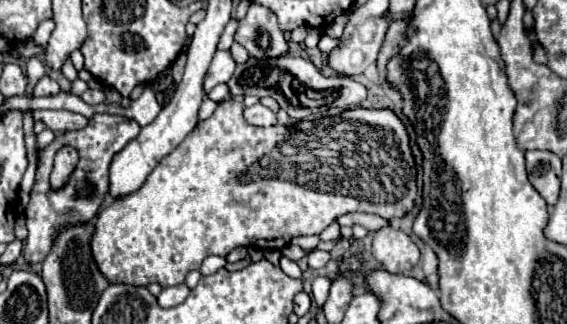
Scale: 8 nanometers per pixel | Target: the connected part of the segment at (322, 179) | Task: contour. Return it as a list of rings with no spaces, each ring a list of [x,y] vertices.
[[[223,100],[217,104],[217,110],[213,112],[213,116],[209,120],[203,120],[195,126],[195,130],[169,154],[165,156],[157,168],[147,176],[145,184],[137,190],[131,192],[127,196],[121,196],[119,200],[113,200],[113,204],[109,204],[107,208],[103,208],[95,220],[95,232],[91,236],[91,254],[95,256],[95,264],[99,264],[99,272],[103,272],[103,276],[109,282],[123,282],[123,284],[133,284],[133,286],[149,286],[151,282],[157,282],[161,288],[169,288],[175,284],[183,284],[187,272],[191,270],[199,270],[201,262],[205,256],[227,256],[233,248],[239,246],[257,246],[263,250],[283,250],[291,238],[297,236],[305,236],[305,234],[321,234],[329,224],[335,222],[337,216],[347,214],[347,212],[367,212],[367,214],[377,214],[385,220],[389,218],[401,218],[405,216],[415,202],[415,194],[417,194],[417,184],[415,184],[415,160],[411,156],[411,148],[409,148],[409,138],[405,132],[403,122],[391,112],[391,110],[367,110],[367,108],[353,108],[353,110],[345,110],[339,116],[331,116],[331,118],[319,118],[319,120],[311,120],[311,122],[297,122],[295,128],[287,128],[287,126],[269,126],[269,128],[259,128],[253,124],[247,124],[247,120],[243,120],[243,108],[245,104],[239,100]]]

